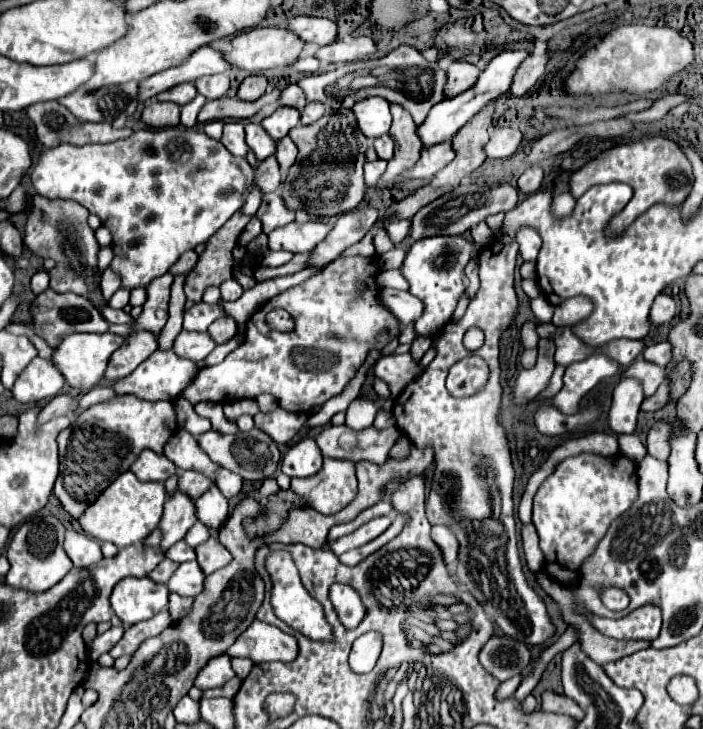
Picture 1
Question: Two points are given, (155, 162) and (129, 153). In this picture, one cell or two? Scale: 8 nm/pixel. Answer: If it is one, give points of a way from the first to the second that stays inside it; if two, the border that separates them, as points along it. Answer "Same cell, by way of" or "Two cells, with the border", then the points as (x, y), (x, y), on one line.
Same cell, by way of (145, 158)

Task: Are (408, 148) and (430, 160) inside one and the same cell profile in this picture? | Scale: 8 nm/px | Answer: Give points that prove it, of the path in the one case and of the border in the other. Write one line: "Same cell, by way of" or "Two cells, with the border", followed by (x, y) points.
Two cells, with the border (403, 180), (403, 173), (405, 171), (411, 170), (416, 165), (416, 162), (418, 162), (418, 160), (420, 159), (423, 148)

